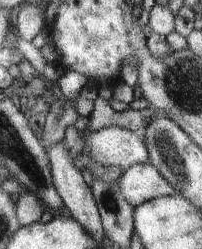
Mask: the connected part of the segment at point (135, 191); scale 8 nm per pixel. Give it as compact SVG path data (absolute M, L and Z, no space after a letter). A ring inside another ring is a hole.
M149 163L129 167L116 182L123 199L133 208L154 198L177 195Z

